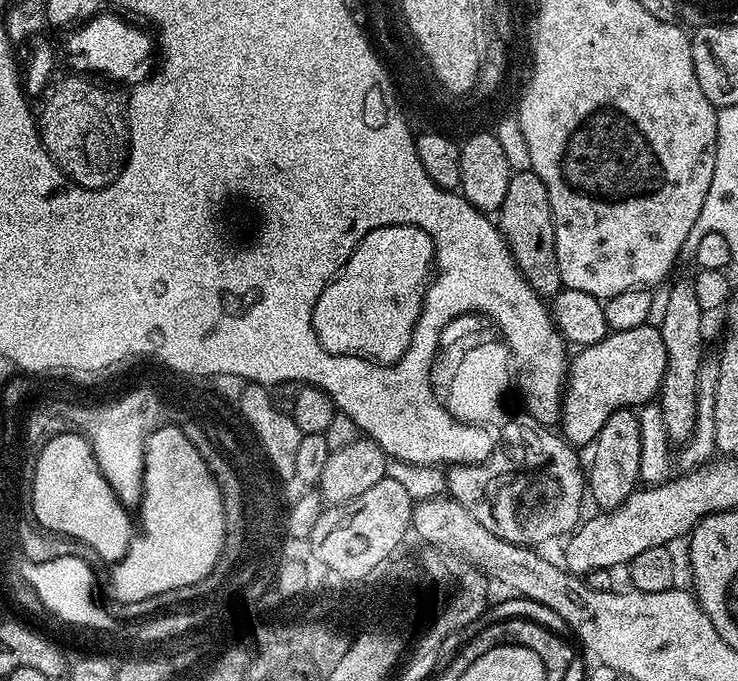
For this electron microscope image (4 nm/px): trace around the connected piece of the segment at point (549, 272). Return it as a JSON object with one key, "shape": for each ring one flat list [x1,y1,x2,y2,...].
{"shape":[[529,170,512,173,510,186,506,186,506,198,498,213,498,227,528,285,540,296,555,297,562,285,556,257,552,207,546,186,536,172]]}

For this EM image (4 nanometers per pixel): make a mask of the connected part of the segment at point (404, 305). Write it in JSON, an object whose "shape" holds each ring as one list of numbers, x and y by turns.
{"shape":[[410,224,379,227,361,237,351,258,324,287,312,311,319,344,335,356,363,356,379,364,392,364,400,360,409,348,413,328,424,305,424,293,430,282,435,263,433,240,420,227]]}

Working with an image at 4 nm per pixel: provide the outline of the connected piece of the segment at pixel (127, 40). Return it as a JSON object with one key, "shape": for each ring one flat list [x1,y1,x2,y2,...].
{"shape":[[97,14,85,19,81,28,71,29,73,32,69,34,64,48,68,51,68,60,76,67,73,69,77,73,95,74,97,77,109,76,112,80,121,80,122,83,128,84,127,86,135,86,149,79,154,71,154,36,151,31,143,32,116,16,119,15]]}

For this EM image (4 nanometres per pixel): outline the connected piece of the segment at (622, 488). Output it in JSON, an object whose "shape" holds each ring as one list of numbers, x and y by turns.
{"shape":[[620,409,606,420,602,430,596,436,592,450,594,456,591,466,588,466,586,476,586,486,589,497,598,504,596,505,601,511,612,511,634,492,640,482,640,462,641,462,641,428,639,417,631,409]]}

